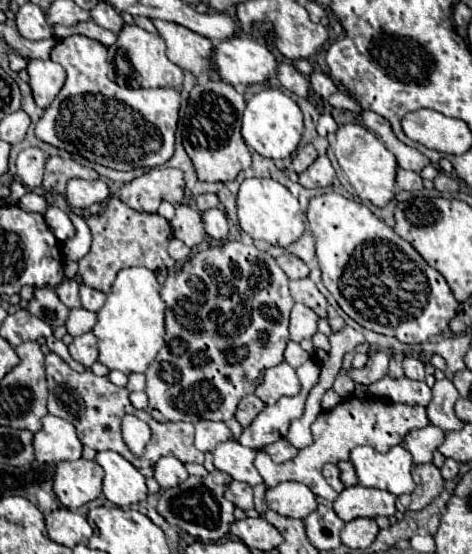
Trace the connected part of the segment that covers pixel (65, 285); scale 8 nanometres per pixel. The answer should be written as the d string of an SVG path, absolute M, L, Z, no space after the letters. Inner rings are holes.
M64 279L58 287L56 287L56 293L60 297L60 301L66 305L66 307L80 307L80 297L78 297L78 289L80 289L80 283L76 279Z

